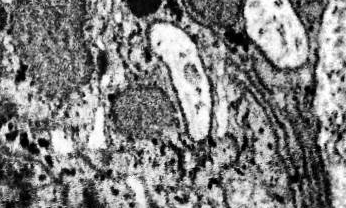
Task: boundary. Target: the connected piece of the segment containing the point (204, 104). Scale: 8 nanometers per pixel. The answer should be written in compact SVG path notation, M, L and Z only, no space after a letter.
M153 22L149 26L149 44L151 44L151 50L171 70L171 80L173 80L175 92L179 96L179 102L181 102L181 108L183 108L183 114L187 120L189 136L195 142L207 140L209 128L211 128L211 84L205 74L203 62L199 58L199 48L197 48L195 40L185 30L175 26L173 22Z

